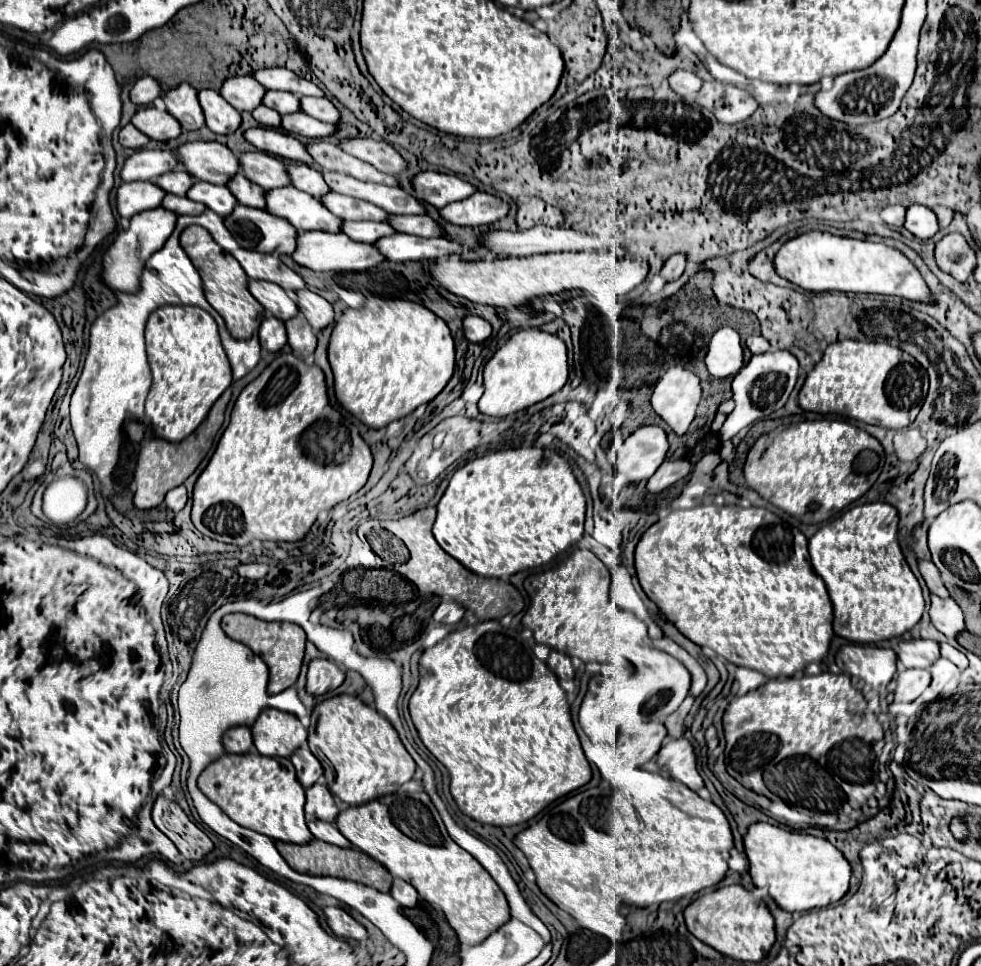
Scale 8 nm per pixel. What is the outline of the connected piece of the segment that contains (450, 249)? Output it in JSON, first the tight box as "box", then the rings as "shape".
{"box":[375,233,463,261],"shape":[[[395,233],[389,237],[381,237],[375,247],[379,253],[383,253],[385,259],[389,261],[437,261],[441,257],[451,257],[459,255],[463,247],[457,247],[455,243],[443,239],[443,237],[415,237],[407,233]]]}

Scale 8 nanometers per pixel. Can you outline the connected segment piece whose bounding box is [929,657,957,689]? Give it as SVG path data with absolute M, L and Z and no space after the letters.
M937 659L935 663L933 663L933 667L929 669L929 673L931 673L931 689L933 687L937 687L937 685L943 685L943 683L947 683L951 677L953 677L953 673L957 671L957 667L951 663L951 661L947 661L947 659Z

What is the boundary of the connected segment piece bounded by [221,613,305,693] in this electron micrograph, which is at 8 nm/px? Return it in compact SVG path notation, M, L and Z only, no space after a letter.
M231 613L221 619L221 627L231 639L247 645L267 663L269 667L267 691L269 693L281 693L297 681L301 663L303 663L303 653L305 653L305 631L299 625L287 623L287 621L267 623L267 621L259 621L257 617L249 617L245 613Z

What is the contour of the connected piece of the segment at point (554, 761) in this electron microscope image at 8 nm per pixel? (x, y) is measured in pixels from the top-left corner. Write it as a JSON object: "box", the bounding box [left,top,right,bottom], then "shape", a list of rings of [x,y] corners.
{"box":[409,619,591,827],"shape":[[[495,619],[481,621],[477,625],[467,625],[465,629],[455,629],[443,641],[439,641],[437,645],[423,651],[421,661],[419,661],[419,687],[415,689],[415,693],[409,699],[409,713],[411,713],[411,721],[417,729],[423,745],[447,767],[447,771],[451,775],[451,795],[453,795],[457,807],[465,815],[469,815],[471,819],[475,819],[479,823],[499,825],[499,827],[525,823],[525,821],[533,819],[537,813],[541,813],[549,803],[553,803],[559,797],[569,795],[571,791],[583,787],[591,779],[591,767],[589,767],[589,761],[583,755],[579,737],[575,733],[575,727],[573,727],[573,721],[571,721],[571,709],[569,709],[569,703],[567,703],[567,695],[561,689],[557,677],[547,667],[547,663],[539,661],[533,655],[533,647],[527,641],[523,641],[513,629],[501,627],[501,623],[495,621]]]}

